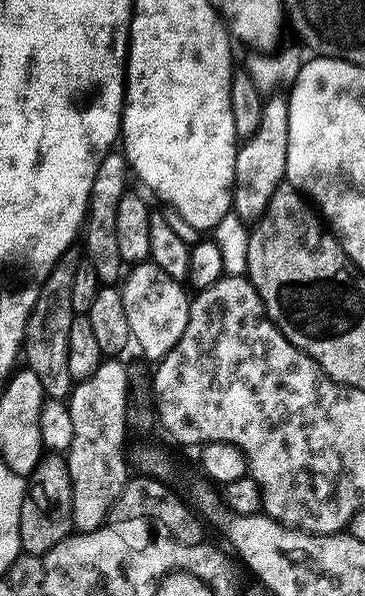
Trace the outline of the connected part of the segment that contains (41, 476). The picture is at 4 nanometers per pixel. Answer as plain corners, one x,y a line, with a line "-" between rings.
51,452
39,459
37,468
26,479
27,493
23,495
19,513
19,545
23,554
44,554
49,552
62,538
72,533
71,477
67,459
62,453

